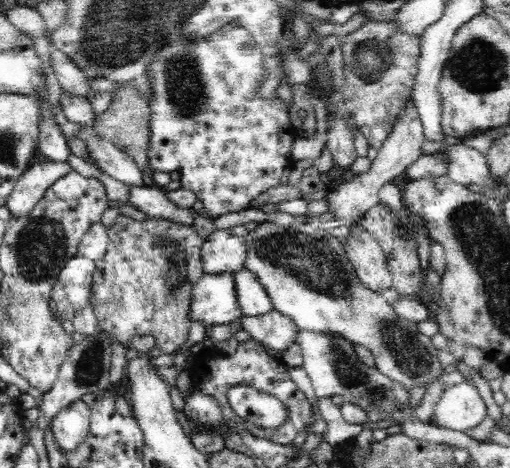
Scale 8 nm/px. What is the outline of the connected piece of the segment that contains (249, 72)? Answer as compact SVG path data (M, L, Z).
M230 23L223 26L217 33L205 36L205 38L177 38L171 44L167 44L165 49L155 54L155 58L147 64L146 80L148 88L150 88L150 109L151 118L148 127L148 165L154 172L168 172L173 170L180 172L180 180L182 187L191 190L196 197L203 202L204 210L210 212L211 216L219 217L228 212L241 212L247 209L249 202L252 202L263 194L263 191L269 190L274 186L281 184L281 176L285 169L292 167L293 159L291 157L291 149L293 141L297 137L297 133L291 125L291 114L289 114L289 106L281 104L279 100L263 100L263 96L259 95L259 88L265 82L265 65L263 65L263 52L261 47L255 42L251 32L241 26L235 26Z

